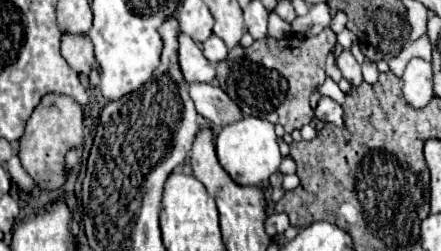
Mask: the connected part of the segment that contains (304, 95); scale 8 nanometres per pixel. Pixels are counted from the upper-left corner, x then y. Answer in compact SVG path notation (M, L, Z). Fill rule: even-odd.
M328 27L316 37L290 35L282 41L264 37L252 47L234 47L230 55L216 65L216 79L224 93L244 111L244 115L260 117L270 123L280 123L286 133L302 129L310 123L314 111L310 107L312 93L324 83L326 57L336 45L336 35Z

